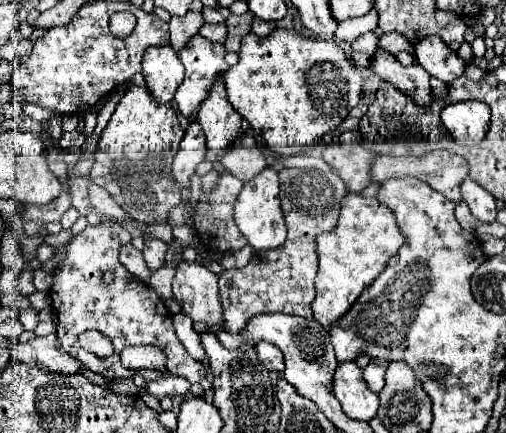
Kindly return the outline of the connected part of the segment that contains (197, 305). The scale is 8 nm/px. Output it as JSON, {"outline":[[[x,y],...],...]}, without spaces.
{"outline":[[[180,257],[172,287],[176,299],[182,303],[182,311],[192,321],[208,323],[208,331],[212,333],[222,329],[218,277],[210,269],[198,261],[188,263],[184,257]]]}

